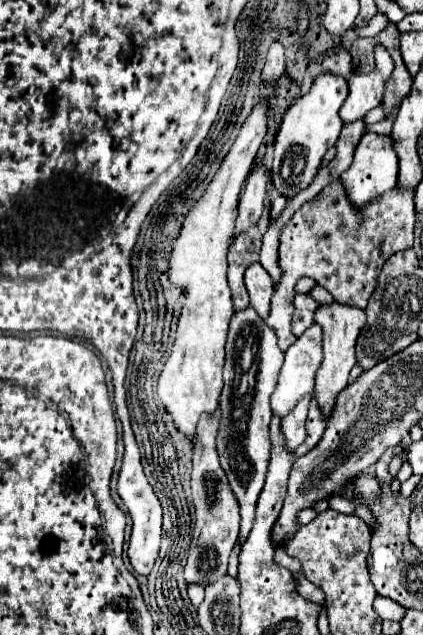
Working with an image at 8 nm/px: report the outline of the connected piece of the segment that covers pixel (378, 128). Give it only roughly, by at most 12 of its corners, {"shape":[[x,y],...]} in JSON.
{"shape":[[399,108],[392,115],[374,125],[367,125],[365,134],[375,132],[380,135],[391,135],[393,123]]}

